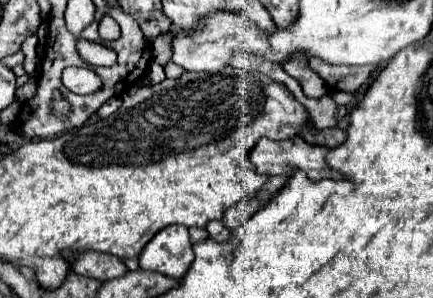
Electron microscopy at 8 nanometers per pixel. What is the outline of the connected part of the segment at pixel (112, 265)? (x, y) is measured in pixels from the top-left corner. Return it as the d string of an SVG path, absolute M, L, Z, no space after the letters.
M82 252L72 256L72 270L82 276L96 278L100 282L120 278L128 272L126 264L122 258L112 256L112 254L102 254L102 252Z

